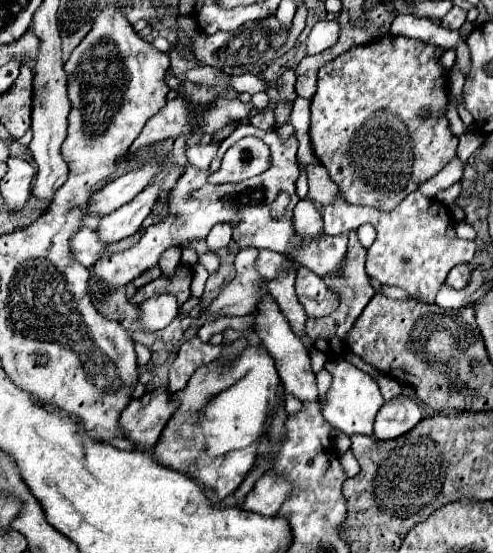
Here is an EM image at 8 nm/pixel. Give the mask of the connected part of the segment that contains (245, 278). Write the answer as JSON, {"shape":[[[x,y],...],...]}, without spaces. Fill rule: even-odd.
{"shape":[[[248,247],[240,249],[236,255],[236,279],[228,283],[222,293],[206,307],[200,317],[196,317],[190,327],[200,329],[208,321],[216,321],[220,317],[236,317],[236,315],[250,315],[256,313],[256,305],[262,295],[262,285],[266,283],[258,277],[254,269],[254,257],[258,257],[258,249]]]}

